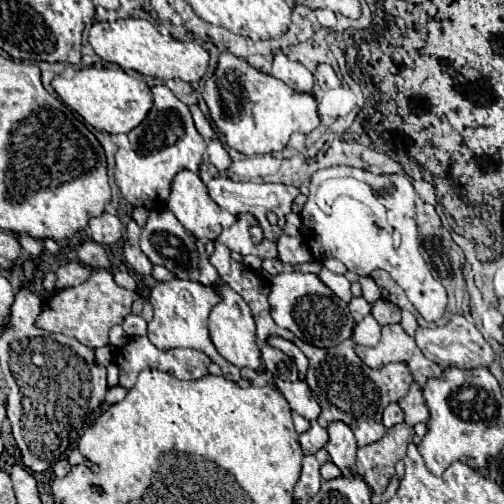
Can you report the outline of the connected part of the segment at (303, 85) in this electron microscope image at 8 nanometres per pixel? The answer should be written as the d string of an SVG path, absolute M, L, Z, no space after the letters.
M276 53L274 55L274 63L272 63L272 75L280 81L284 81L290 89L300 91L300 93L312 93L312 83L314 77L312 73L300 65L290 61L284 53Z

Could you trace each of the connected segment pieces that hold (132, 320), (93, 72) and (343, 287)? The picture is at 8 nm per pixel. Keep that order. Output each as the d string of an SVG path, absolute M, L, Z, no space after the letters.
M128 315L124 319L122 327L124 327L128 337L142 337L142 335L146 335L146 321L142 317L138 317L138 315Z
M104 61L78 69L72 79L54 77L52 87L68 107L80 113L94 129L106 133L132 131L144 121L144 117L152 107L150 87L142 79L136 79L124 73L118 65Z
M322 269L320 273L318 273L318 277L328 285L329 289L332 289L336 296L340 297L342 301L346 301L346 303L350 303L350 299L352 299L352 293L350 293L350 281L344 277L344 275L334 275L332 271L328 271L328 269Z

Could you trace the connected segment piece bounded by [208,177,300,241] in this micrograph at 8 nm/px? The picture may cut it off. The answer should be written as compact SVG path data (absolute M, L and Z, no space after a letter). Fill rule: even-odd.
M216 177L208 183L208 193L210 197L226 211L230 211L232 215L240 215L240 213L252 213L258 221L260 221L260 227L264 229L266 237L276 241L280 237L280 223L284 223L284 217L292 211L292 203L294 203L294 197L300 193L298 187L292 187L292 185L282 185L282 183L252 183L252 181L232 181L228 177ZM274 211L278 215L278 223L276 225L270 225L266 221L266 213Z

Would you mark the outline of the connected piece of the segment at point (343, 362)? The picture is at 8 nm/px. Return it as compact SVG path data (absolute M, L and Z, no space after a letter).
M292 339L308 357L308 373L306 373L306 385L316 395L322 413L318 417L318 423L322 427L328 427L334 421L346 423L358 441L358 447L370 445L384 437L386 427L382 425L382 411L388 407L390 401L400 401L410 385L412 375L404 363L388 363L380 369L370 369L356 353L354 353L354 341L346 339L338 347L332 349L320 349L314 345L308 345L300 339Z

